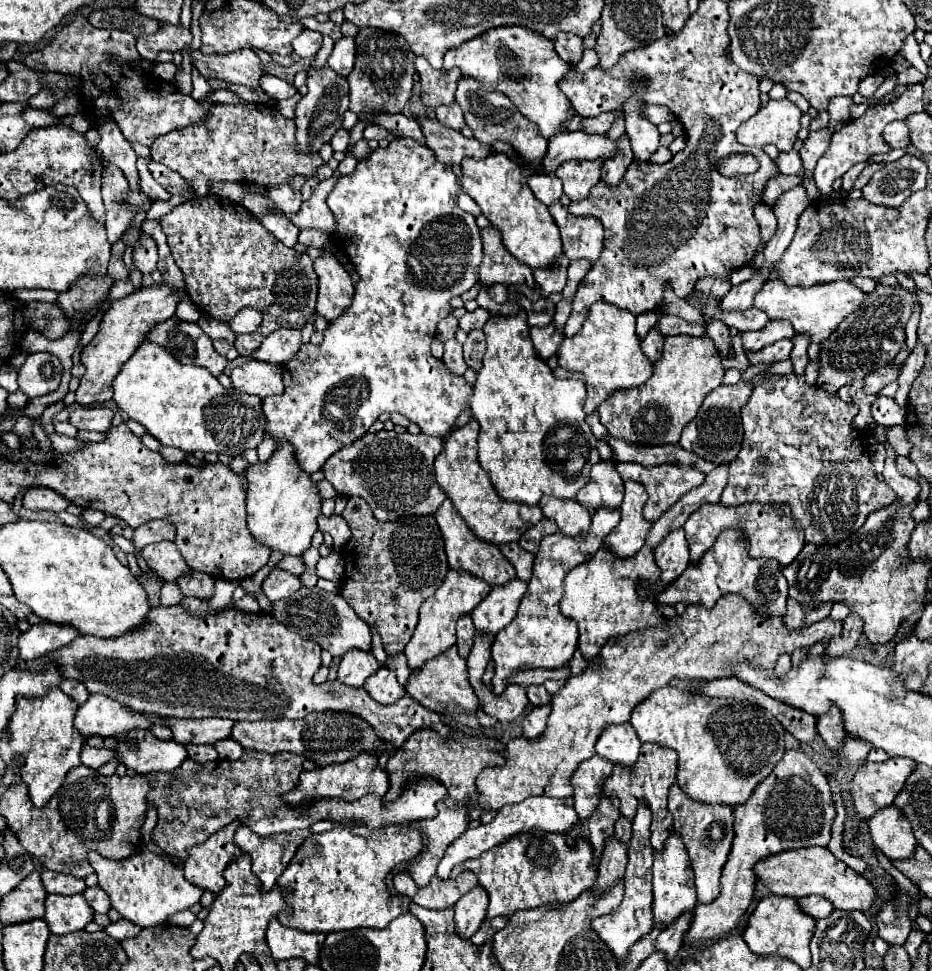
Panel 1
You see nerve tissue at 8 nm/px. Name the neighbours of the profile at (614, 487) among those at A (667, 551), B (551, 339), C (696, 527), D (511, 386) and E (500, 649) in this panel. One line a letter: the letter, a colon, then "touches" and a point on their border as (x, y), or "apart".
A: apart
B: apart
C: apart
D: touches (587, 479)
E: touches (607, 510)

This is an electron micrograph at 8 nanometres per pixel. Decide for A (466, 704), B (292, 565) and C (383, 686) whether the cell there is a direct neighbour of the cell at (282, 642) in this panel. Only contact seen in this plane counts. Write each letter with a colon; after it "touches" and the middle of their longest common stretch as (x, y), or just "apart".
A: touches (429, 709)
B: apart
C: touches (378, 701)

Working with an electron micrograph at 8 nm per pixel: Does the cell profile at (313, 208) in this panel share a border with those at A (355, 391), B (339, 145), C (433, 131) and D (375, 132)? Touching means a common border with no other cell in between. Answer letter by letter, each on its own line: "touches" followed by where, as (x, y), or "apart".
A: touches (330, 208)
B: apart
C: apart
D: apart

